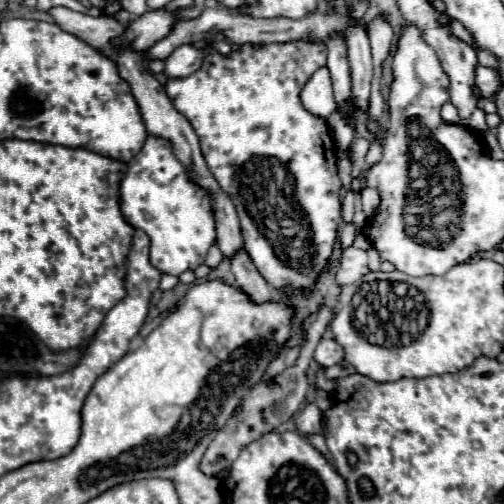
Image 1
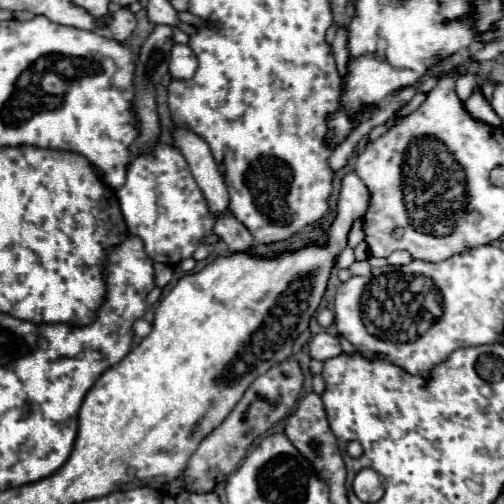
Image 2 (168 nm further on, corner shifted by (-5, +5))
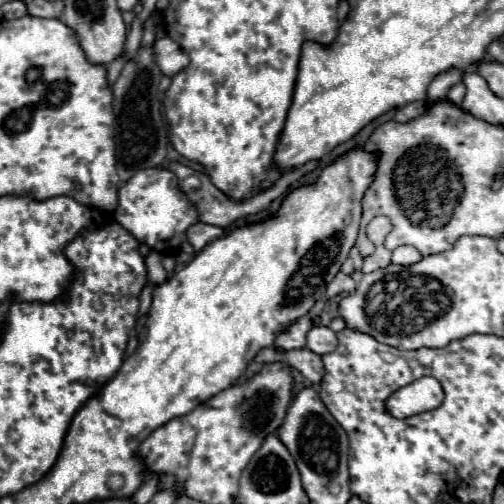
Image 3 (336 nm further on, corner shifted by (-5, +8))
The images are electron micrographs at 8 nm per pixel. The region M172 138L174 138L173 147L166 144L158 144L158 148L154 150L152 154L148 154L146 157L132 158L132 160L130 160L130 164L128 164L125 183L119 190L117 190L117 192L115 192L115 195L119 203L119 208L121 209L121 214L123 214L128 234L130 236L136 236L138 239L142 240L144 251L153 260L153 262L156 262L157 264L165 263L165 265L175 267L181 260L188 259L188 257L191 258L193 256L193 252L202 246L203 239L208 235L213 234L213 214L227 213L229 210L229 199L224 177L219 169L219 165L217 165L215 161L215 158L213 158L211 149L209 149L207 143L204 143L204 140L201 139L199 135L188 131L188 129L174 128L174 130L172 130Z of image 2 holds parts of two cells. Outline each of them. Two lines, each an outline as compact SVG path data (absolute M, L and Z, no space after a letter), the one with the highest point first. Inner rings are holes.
M174 128L172 138L174 146L185 157L197 186L203 192L211 214L227 213L227 185L207 143L188 129Z
M158 144L158 148L154 150L152 154L146 155L146 157L132 158L132 160L130 160L130 164L128 164L125 183L119 190L117 190L117 192L115 192L115 195L119 203L119 208L121 209L121 214L123 214L128 234L130 236L136 236L138 239L142 240L145 253L147 253L153 262L156 262L157 264L165 263L165 265L171 265L173 267L177 266L181 260L188 259L188 257L191 258L193 256L193 252L202 246L203 239L205 239L208 235L213 234L213 214L209 211L209 206L205 200L205 196L203 195L201 189L197 186L191 170L189 170L185 157L183 157L183 154L179 151L179 149L176 149L176 146L172 147L166 144Z

